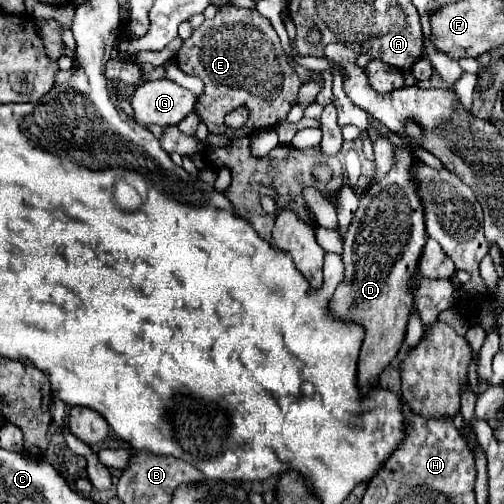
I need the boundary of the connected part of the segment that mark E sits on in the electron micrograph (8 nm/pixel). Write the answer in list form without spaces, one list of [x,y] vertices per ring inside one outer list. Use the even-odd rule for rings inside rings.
[[[226,5],[218,9],[216,17],[212,21],[204,21],[202,27],[198,27],[188,41],[184,41],[180,53],[178,53],[178,67],[188,73],[188,75],[198,75],[206,89],[204,95],[200,97],[198,111],[200,117],[206,121],[208,131],[214,135],[220,135],[220,113],[230,113],[242,105],[250,109],[250,119],[242,127],[242,135],[250,135],[258,129],[268,129],[278,125],[280,121],[286,119],[290,107],[296,103],[296,93],[302,85],[300,77],[294,73],[294,69],[286,61],[286,53],[280,45],[280,39],[272,27],[272,23],[262,17],[258,11],[250,9],[240,9],[236,5]]]

